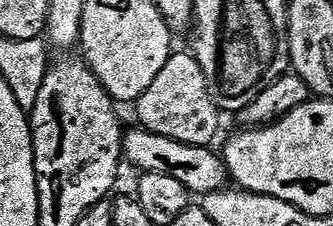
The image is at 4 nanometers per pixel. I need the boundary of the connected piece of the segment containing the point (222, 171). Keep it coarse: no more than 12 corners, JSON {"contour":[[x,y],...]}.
{"contour":[[129,130],[123,158],[197,197],[229,186],[211,146]]}

